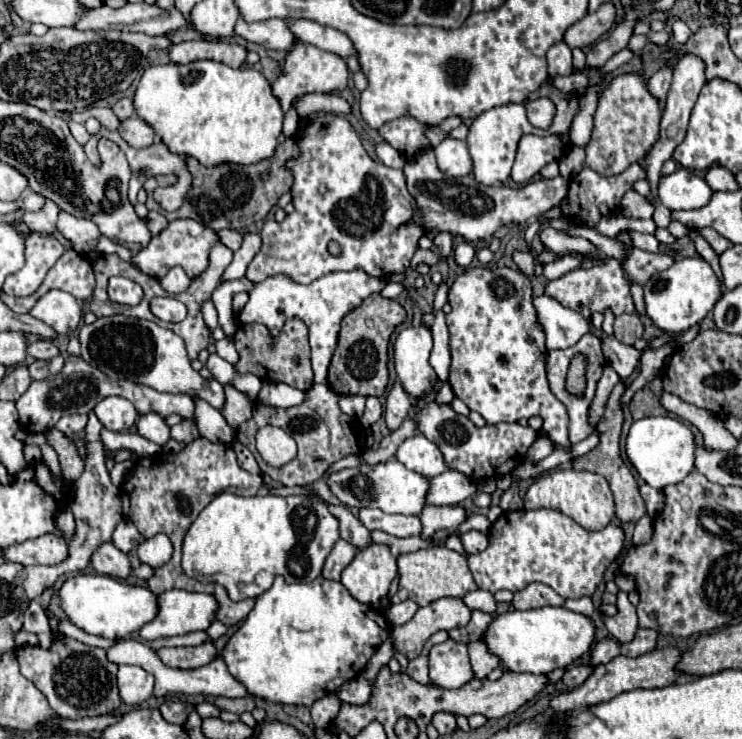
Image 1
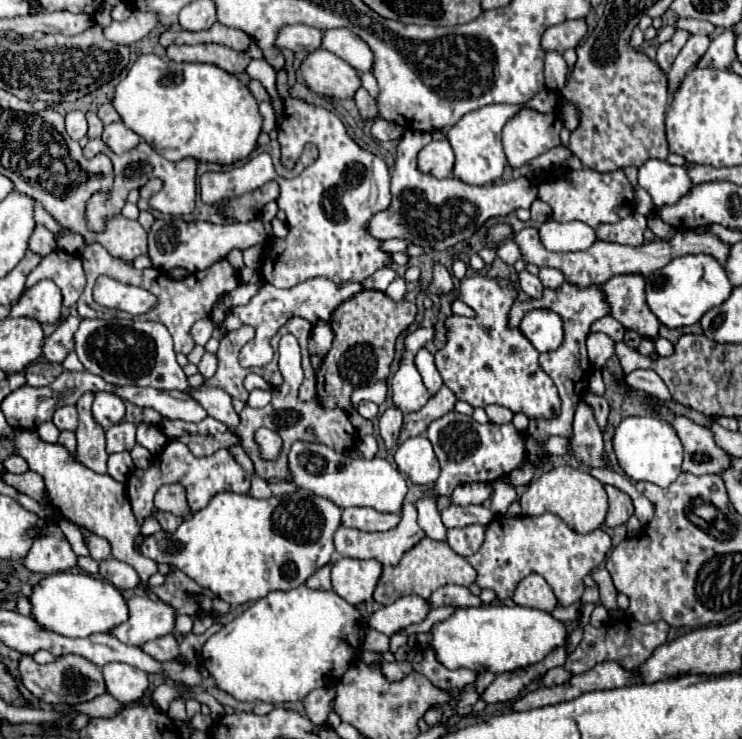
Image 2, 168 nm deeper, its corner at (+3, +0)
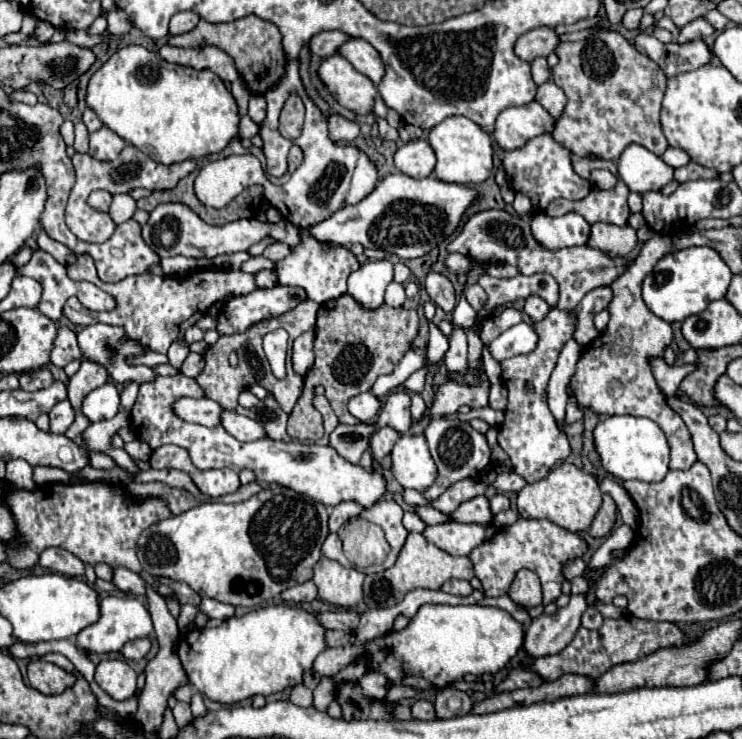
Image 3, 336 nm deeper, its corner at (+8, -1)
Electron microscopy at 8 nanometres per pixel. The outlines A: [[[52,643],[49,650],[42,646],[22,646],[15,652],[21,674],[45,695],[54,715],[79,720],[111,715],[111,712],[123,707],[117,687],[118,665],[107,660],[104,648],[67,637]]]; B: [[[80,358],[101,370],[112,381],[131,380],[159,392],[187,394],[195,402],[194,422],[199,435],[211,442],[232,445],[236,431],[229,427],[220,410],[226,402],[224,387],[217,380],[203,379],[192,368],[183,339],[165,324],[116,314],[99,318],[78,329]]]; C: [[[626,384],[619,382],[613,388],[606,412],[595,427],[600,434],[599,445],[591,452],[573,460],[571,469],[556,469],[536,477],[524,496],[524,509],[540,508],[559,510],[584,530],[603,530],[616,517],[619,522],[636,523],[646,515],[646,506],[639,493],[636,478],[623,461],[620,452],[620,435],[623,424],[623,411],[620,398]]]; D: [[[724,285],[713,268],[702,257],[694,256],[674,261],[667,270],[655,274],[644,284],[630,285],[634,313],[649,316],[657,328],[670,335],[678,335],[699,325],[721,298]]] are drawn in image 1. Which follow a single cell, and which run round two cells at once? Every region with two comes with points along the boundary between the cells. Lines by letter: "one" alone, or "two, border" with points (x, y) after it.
A: one
B: two, border (194, 399), (202, 399), (219, 410)
C: two, border (572, 468), (598, 473), (607, 482), (613, 496), (614, 516)
D: two, border (642, 285), (643, 304), (646, 314)

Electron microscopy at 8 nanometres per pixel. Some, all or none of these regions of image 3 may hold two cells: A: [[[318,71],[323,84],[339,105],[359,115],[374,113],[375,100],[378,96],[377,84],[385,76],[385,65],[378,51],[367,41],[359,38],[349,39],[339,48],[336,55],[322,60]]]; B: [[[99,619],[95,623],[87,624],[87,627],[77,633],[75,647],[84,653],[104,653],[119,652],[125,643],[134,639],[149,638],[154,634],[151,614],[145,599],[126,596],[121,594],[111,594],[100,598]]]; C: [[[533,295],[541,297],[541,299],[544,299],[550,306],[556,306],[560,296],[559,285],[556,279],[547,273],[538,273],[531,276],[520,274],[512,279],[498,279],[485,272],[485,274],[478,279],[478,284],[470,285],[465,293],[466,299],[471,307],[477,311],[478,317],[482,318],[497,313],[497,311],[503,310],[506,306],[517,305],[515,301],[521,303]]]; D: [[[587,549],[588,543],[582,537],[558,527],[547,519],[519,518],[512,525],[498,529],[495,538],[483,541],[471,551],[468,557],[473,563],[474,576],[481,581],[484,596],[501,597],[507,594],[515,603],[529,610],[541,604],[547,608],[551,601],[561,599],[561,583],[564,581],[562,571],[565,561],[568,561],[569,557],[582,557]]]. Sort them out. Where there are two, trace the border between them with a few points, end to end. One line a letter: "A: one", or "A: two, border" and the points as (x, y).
A: two, border (337, 52), (342, 54), (376, 85)
B: one
C: two, border (478, 283), (486, 294), (486, 300), (478, 311)
D: two, border (507, 593), (514, 575), (521, 568), (528, 568), (538, 577), (541, 586), (542, 603)

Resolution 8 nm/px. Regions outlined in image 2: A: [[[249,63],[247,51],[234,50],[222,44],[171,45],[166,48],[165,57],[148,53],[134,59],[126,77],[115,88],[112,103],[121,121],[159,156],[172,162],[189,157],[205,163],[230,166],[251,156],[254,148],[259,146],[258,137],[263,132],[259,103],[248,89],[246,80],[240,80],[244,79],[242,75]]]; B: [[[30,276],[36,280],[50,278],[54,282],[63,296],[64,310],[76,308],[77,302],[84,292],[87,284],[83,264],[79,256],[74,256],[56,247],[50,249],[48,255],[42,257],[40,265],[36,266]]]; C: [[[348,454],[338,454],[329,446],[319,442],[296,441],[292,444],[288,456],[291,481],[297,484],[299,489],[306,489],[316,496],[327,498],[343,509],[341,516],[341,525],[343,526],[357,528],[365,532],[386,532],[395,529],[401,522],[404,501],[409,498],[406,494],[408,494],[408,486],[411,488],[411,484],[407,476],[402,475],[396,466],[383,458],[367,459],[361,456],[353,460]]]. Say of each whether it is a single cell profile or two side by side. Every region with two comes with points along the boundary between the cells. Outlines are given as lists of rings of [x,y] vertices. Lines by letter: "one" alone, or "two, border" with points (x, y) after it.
A: two, border (165, 57), (179, 62), (198, 61), (213, 63), (241, 76)
B: one
C: two, border (342, 508), (350, 506), (367, 507), (400, 515)

